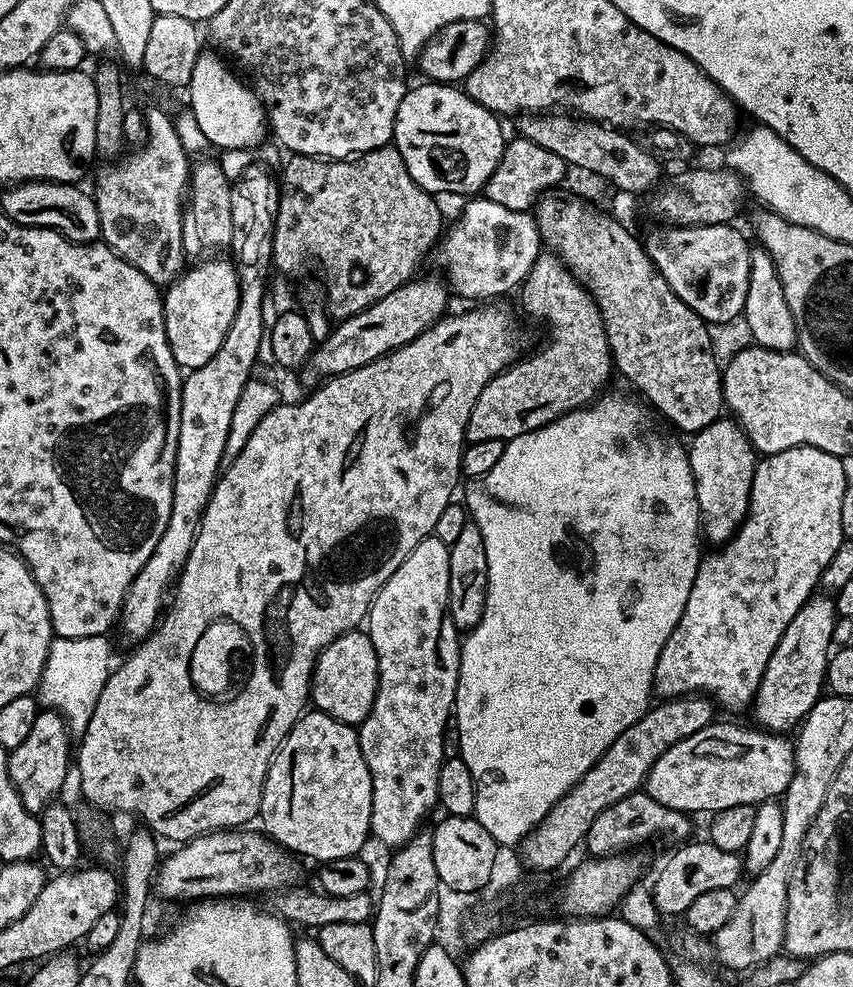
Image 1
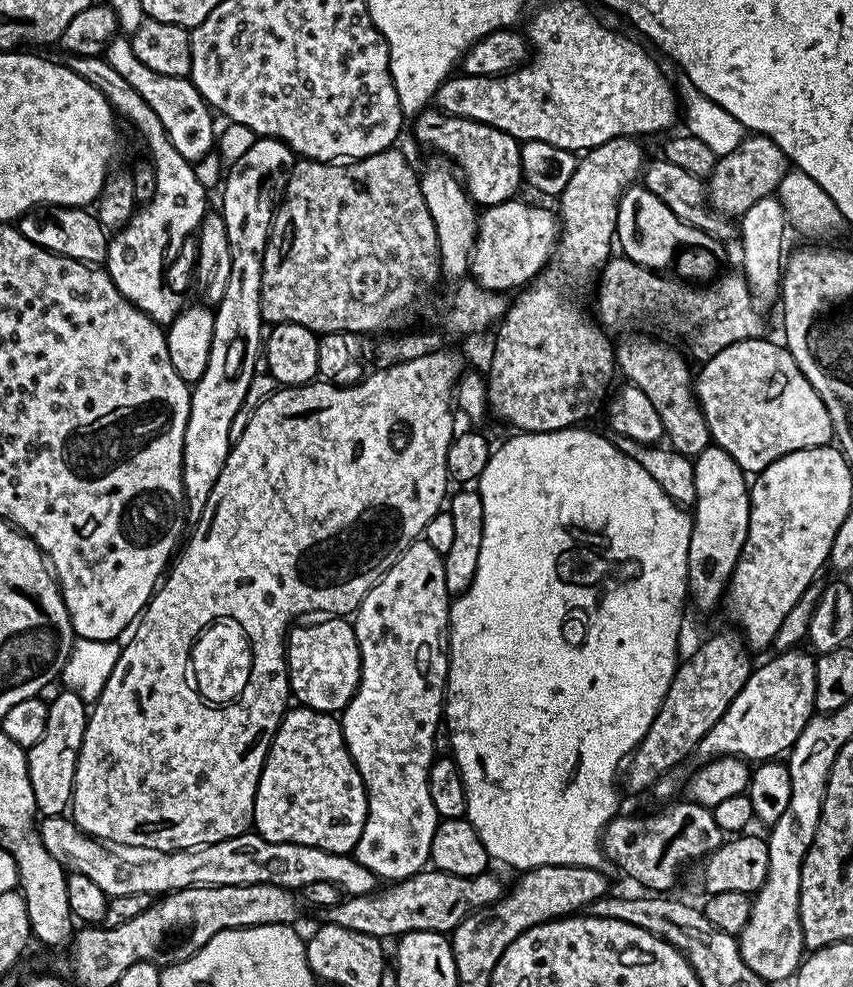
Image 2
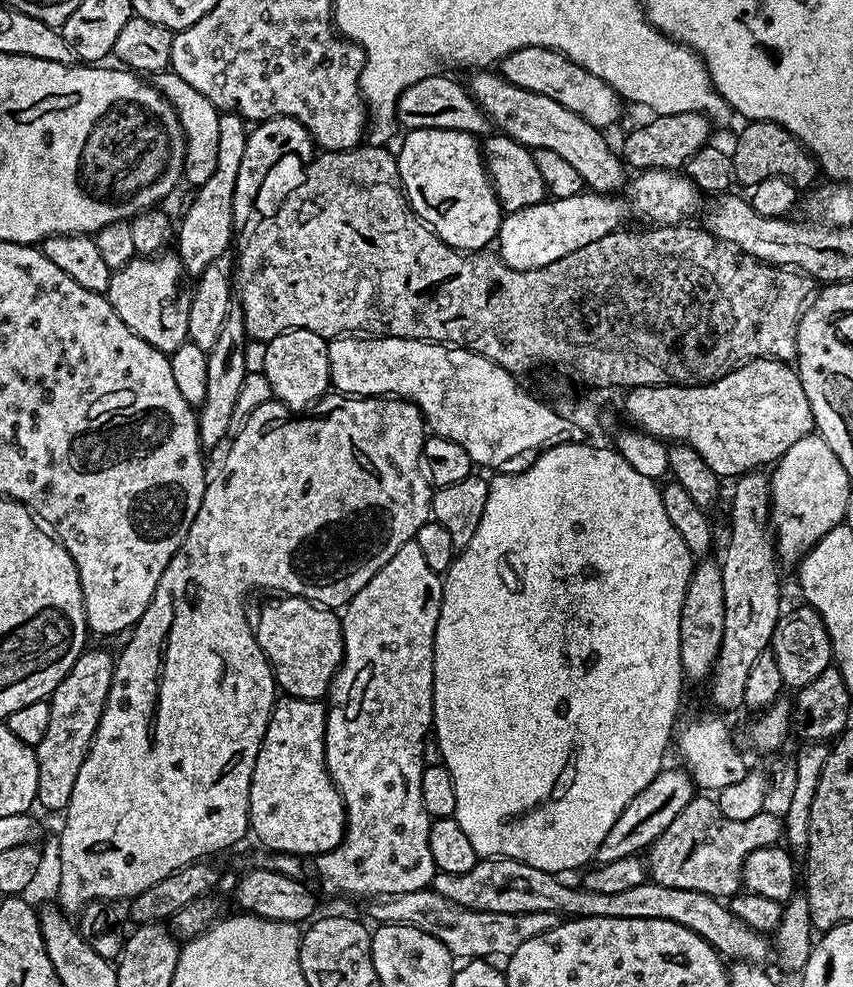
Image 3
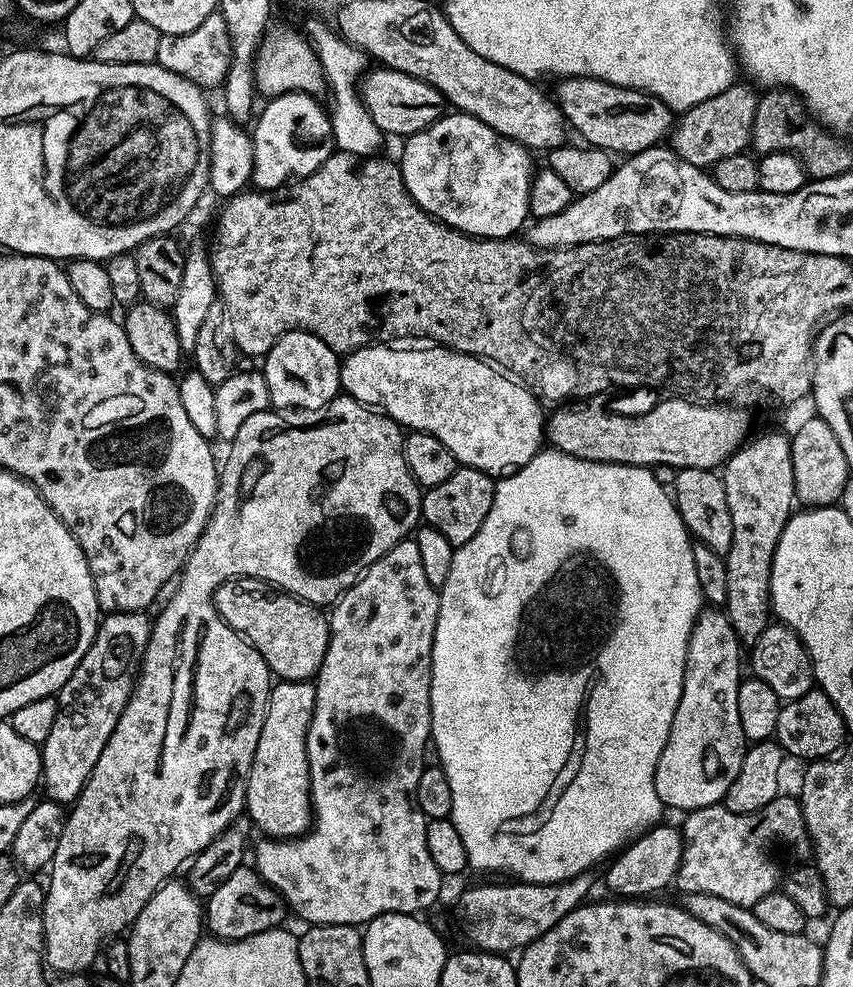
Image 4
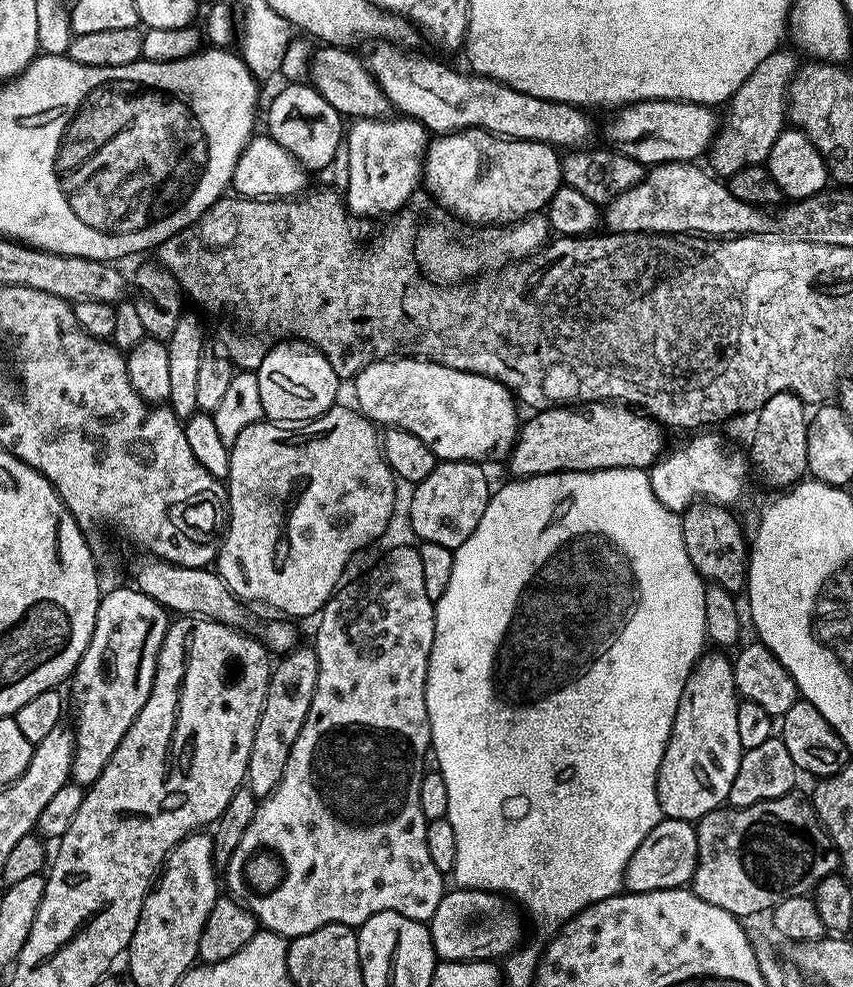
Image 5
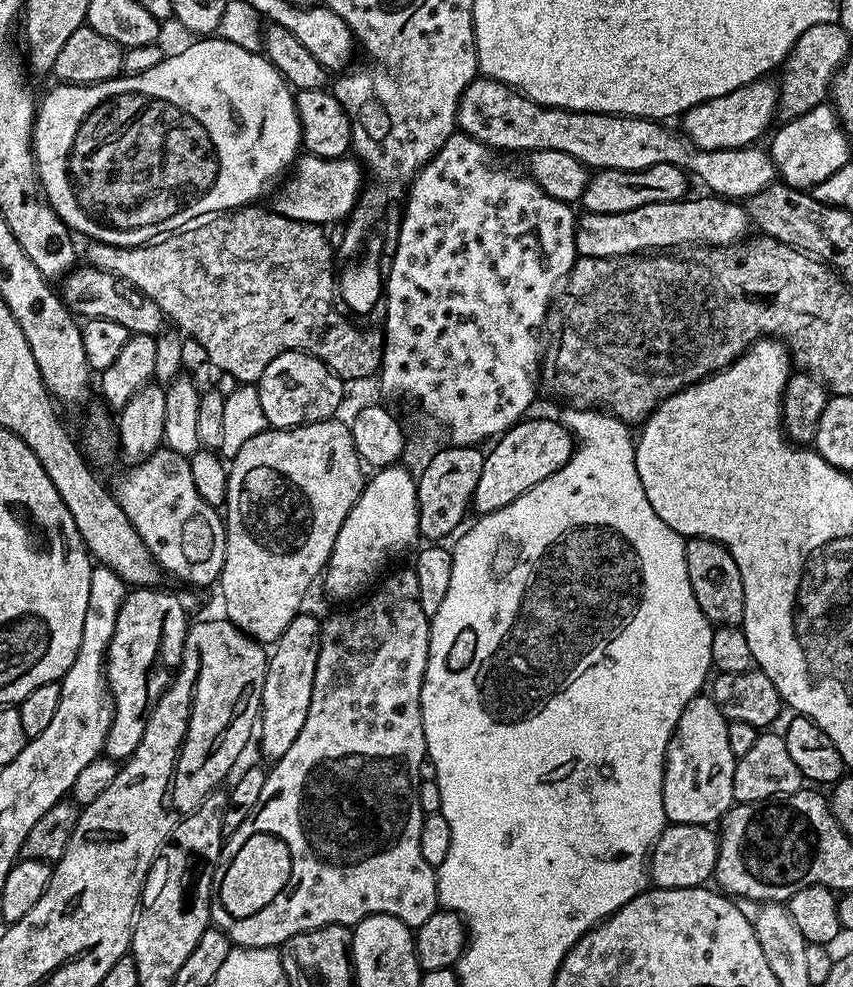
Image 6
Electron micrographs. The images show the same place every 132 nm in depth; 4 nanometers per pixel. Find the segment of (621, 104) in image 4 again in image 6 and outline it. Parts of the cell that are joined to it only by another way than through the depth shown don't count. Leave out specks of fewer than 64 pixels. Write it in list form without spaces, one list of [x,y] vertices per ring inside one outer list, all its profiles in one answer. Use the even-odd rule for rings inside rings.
[[[761,78],[752,84],[747,84],[746,86],[742,86],[738,90],[730,90],[730,94],[726,94],[722,98],[710,98],[706,102],[702,102],[698,106],[694,106],[689,110],[689,112],[683,113],[682,121],[684,120],[684,128],[682,127],[683,135],[687,136],[689,140],[691,140],[693,146],[698,150],[722,150],[723,148],[747,148],[749,146],[755,145],[757,143],[756,140],[760,135],[763,134],[764,131],[767,130],[768,127],[771,129],[773,127],[772,119],[775,121],[778,116],[778,105],[780,102],[780,90],[779,87],[774,83],[771,84],[771,79]]]

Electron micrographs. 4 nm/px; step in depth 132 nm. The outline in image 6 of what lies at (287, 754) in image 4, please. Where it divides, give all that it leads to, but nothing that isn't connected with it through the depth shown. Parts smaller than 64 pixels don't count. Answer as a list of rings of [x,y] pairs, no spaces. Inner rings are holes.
[[[298,614],[276,639],[268,657],[268,669],[260,695],[258,740],[260,752],[275,762],[294,746],[302,726],[306,726],[306,714],[310,710],[310,698],[314,690],[314,670],[318,670],[321,621],[312,616]]]

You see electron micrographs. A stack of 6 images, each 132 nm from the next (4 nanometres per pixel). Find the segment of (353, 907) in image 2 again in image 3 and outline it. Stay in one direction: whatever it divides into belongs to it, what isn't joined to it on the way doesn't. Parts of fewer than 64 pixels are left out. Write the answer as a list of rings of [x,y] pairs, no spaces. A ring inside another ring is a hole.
[[[505,856],[499,858],[477,859],[466,874],[450,874],[437,871],[431,887],[442,898],[450,898],[463,908],[482,910],[483,912],[501,912],[518,914],[519,912],[558,912],[564,918],[597,916],[598,918],[642,918],[643,920],[665,920],[678,922],[694,930],[711,948],[715,948],[721,957],[734,962],[743,962],[753,966],[763,965],[770,956],[770,940],[763,932],[750,930],[723,899],[698,890],[678,890],[674,886],[662,886],[645,882],[630,890],[621,890],[618,894],[594,894],[589,888],[577,886],[571,888],[563,884],[555,872],[538,870],[538,866],[526,866],[526,862],[511,860]]]

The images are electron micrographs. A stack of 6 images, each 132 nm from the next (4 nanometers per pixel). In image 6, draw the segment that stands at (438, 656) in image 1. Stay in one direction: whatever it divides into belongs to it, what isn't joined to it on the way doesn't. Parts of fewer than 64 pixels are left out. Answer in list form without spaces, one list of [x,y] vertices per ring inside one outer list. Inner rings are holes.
[[[408,566],[391,572],[389,571],[363,599],[356,602],[361,604],[353,603],[351,606],[341,607],[344,608],[341,612],[332,612],[328,617],[323,617],[320,626],[318,670],[314,670],[314,690],[310,698],[310,710],[306,714],[306,726],[302,726],[294,746],[290,746],[290,750],[286,750],[286,754],[282,754],[282,758],[275,761],[271,765],[272,768],[267,769],[266,786],[262,786],[262,794],[258,794],[254,810],[242,822],[242,826],[238,826],[238,830],[234,830],[223,841],[212,879],[210,914],[211,923],[221,928],[233,945],[242,948],[276,948],[286,943],[294,934],[302,934],[306,930],[314,930],[327,924],[355,926],[358,921],[374,914],[390,914],[415,930],[422,926],[422,922],[426,922],[426,918],[430,918],[430,914],[438,910],[438,872],[430,866],[430,862],[426,862],[426,858],[422,858],[422,846],[418,846],[418,834],[422,830],[425,812],[419,806],[417,787],[422,780],[420,767],[423,764],[425,767],[428,751],[422,730],[420,695],[428,665],[428,643],[432,629],[430,617],[426,610],[422,610],[422,602],[418,602],[418,574],[415,567]]]

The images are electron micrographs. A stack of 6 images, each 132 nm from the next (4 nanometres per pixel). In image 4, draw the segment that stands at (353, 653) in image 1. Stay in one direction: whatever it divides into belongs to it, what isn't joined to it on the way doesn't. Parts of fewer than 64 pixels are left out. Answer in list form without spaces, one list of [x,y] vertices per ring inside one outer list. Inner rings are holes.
[[[237,578],[219,584],[212,591],[212,601],[220,617],[262,654],[273,677],[312,680],[326,658],[329,617],[307,600],[264,591],[268,590],[263,583]]]

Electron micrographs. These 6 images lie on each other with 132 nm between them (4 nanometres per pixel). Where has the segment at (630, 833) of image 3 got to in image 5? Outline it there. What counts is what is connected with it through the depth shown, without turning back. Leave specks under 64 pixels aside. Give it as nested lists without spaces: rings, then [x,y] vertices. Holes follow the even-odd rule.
[[[453,887],[445,891],[428,929],[440,960],[490,960],[507,958],[521,947],[524,920],[521,909],[499,892]]]

